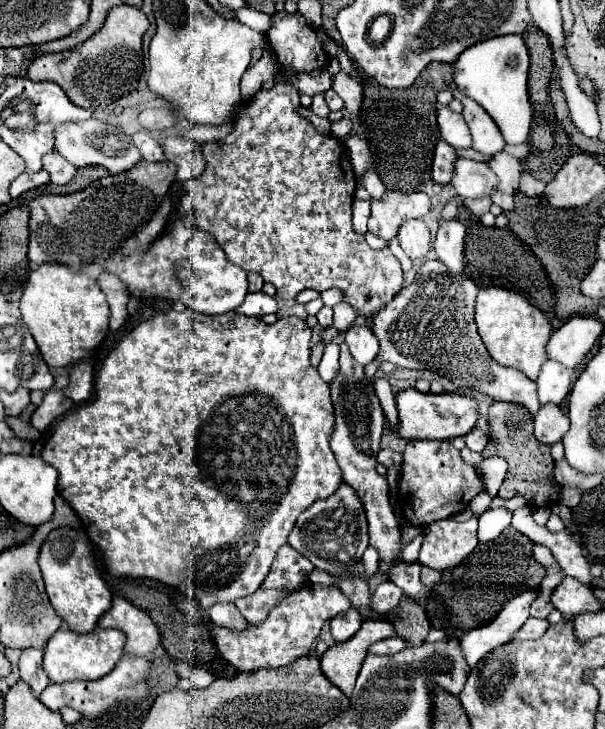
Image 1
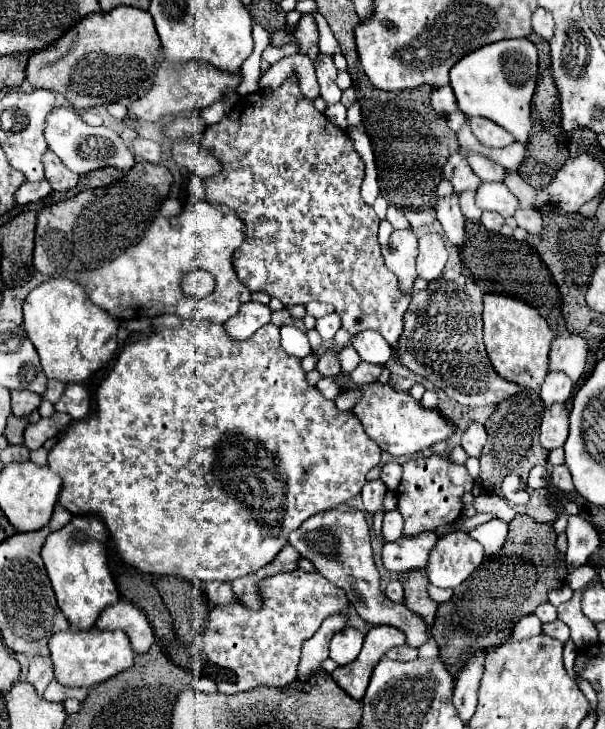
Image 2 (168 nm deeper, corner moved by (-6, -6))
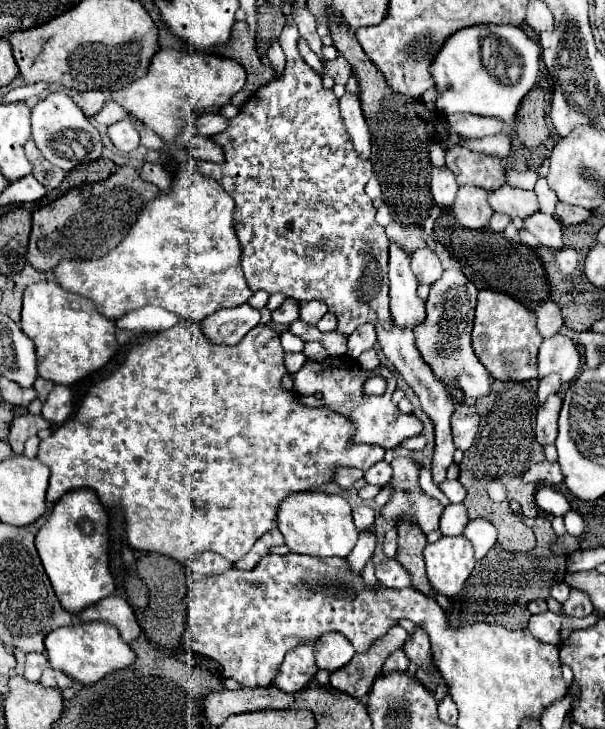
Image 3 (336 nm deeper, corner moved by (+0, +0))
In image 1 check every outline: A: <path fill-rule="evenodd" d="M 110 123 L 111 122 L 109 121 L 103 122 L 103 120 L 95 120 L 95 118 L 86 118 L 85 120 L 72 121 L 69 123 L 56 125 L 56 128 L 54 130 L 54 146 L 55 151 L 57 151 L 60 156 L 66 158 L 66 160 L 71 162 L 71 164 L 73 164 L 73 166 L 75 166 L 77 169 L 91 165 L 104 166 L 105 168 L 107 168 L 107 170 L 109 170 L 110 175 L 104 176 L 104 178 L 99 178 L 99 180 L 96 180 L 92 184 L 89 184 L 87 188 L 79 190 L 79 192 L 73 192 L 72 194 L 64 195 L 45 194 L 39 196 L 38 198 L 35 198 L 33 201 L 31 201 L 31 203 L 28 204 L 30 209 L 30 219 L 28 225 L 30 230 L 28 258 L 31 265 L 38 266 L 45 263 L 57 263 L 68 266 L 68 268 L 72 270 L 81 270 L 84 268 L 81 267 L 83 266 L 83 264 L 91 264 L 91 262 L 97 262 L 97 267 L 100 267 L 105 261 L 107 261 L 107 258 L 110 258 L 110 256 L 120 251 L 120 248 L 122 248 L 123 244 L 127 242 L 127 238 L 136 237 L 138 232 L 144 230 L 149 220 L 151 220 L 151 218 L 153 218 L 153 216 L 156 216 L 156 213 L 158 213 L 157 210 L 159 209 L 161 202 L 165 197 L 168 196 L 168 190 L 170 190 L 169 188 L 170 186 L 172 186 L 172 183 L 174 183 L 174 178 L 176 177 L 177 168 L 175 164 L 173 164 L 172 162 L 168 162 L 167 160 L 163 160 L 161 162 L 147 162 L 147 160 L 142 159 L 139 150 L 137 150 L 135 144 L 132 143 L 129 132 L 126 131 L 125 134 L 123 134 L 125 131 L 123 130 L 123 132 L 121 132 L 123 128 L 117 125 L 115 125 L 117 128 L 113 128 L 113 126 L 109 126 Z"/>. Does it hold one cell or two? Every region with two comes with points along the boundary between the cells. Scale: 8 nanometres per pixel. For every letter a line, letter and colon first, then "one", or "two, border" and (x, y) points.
A: two, border (142, 159), (132, 167), (110, 175)

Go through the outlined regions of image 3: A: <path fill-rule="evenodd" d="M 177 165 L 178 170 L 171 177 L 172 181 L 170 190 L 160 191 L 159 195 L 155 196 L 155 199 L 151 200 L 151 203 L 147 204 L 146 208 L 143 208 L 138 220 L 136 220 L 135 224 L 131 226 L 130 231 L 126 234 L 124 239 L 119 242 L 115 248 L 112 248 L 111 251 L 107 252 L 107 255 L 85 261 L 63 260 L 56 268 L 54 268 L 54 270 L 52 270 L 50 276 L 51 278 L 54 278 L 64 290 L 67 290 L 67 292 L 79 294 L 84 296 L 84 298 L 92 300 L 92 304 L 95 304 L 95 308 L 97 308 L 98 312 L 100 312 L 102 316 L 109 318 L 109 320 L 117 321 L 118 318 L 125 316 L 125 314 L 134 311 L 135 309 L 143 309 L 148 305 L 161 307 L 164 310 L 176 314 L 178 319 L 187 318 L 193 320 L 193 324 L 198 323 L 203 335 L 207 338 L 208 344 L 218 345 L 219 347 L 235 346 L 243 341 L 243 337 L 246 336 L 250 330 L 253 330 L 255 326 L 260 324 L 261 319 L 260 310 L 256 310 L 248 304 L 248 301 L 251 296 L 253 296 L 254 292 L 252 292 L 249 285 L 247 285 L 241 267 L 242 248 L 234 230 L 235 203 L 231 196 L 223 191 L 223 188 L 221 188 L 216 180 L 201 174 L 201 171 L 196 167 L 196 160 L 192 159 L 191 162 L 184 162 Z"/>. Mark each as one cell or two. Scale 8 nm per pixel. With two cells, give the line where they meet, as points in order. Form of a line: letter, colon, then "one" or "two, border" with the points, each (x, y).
A: two, border (247, 303), (218, 309), (198, 323)

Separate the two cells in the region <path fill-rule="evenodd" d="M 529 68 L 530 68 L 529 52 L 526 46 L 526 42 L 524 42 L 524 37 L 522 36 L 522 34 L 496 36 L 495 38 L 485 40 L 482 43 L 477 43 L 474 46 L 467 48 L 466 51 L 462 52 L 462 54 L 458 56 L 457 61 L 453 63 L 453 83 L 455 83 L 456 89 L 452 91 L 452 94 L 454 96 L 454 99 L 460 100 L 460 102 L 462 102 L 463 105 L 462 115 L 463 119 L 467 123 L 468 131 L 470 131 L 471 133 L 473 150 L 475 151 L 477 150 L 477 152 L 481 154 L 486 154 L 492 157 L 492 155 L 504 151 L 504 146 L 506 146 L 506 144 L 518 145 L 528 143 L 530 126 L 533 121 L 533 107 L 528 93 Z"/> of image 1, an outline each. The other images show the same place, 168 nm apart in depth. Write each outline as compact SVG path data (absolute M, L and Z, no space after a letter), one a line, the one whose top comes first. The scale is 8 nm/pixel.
M522 34L496 36L467 48L453 63L453 83L494 120L506 144L528 143L533 107L528 93L529 52Z
M454 89L452 94L454 99L462 102L462 115L467 123L468 131L471 133L473 150L490 157L504 151L506 142L503 134L494 120L487 115L485 109L477 105L474 100L464 96L459 89Z

